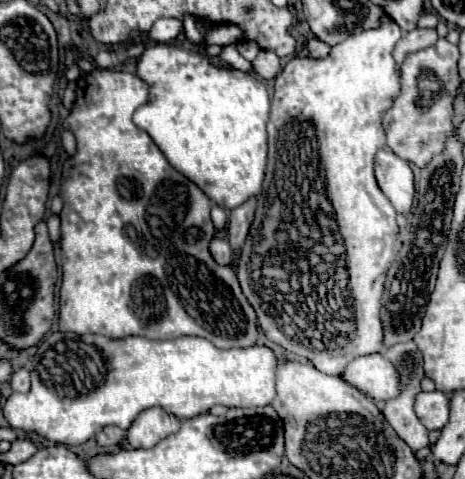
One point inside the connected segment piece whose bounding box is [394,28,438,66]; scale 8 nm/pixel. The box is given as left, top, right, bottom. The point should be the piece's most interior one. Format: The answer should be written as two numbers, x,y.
413,41

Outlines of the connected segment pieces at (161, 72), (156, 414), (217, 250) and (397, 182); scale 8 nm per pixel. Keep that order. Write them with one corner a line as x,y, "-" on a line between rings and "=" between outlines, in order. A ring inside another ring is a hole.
154,44
138,58
136,76
150,86
150,92
148,100
134,112
134,124
148,132
166,160
180,174
198,184
212,202
228,210
244,204
250,196
260,192
266,170
266,120
270,112
270,98
264,82
254,72
242,72
228,64
216,64
198,48
=
148,408
146,412
140,412
138,420
128,428
126,440
132,448
152,448
158,440
178,432
178,428
180,420
170,416
164,408
=
214,238
212,244
210,244
210,254
214,256
214,260
222,266
228,266
232,264
234,260
234,254
232,254
232,248
228,244
228,240
222,240
222,238
=
382,148
374,156
374,174
396,212
408,214
414,200
414,176
408,162
398,158
390,148

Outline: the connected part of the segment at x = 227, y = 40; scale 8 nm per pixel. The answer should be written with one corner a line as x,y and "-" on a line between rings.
216,24
208,34
206,34
206,42
208,44
236,44
244,38
242,28
234,26
234,24

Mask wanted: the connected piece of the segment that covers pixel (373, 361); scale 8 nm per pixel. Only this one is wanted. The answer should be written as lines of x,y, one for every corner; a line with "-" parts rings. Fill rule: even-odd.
382,354
354,358
344,368
342,378
378,402
386,402
398,396
398,372
392,362
382,358

